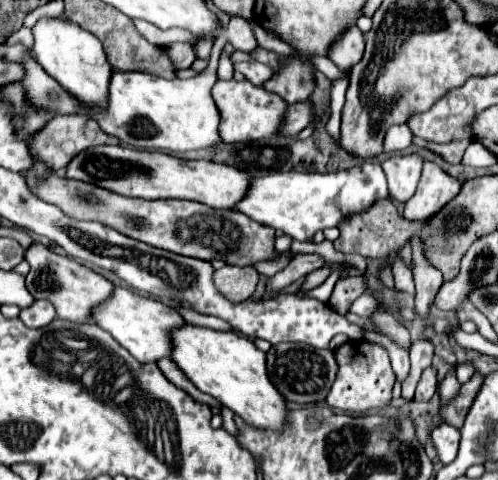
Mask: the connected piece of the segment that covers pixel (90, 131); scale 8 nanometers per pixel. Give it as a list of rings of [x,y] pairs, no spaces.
[[[68,114],[68,116],[56,116],[34,136],[30,144],[30,154],[44,160],[50,168],[60,170],[60,168],[66,168],[78,152],[84,152],[86,148],[102,146],[102,144],[120,144],[120,140],[116,140],[116,136],[106,136],[106,132],[102,132],[96,120],[90,120],[88,116],[82,116],[82,114]]]

